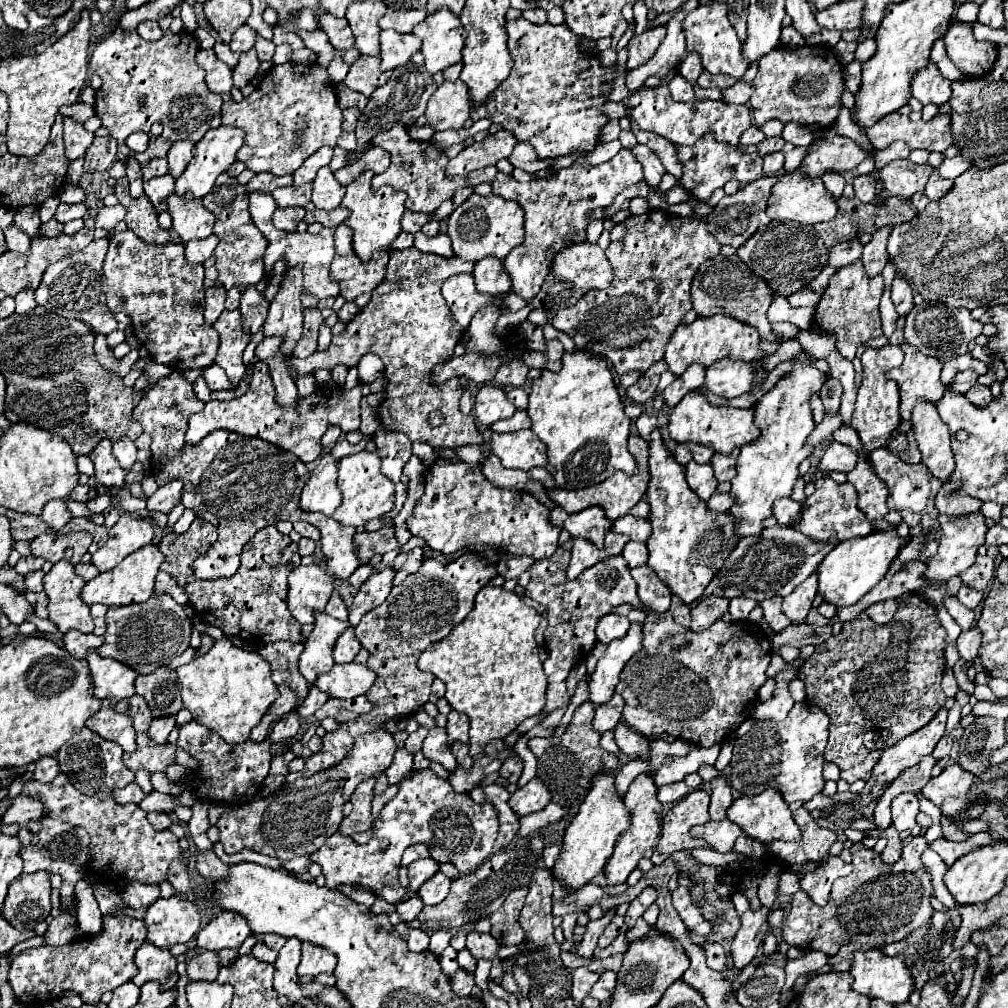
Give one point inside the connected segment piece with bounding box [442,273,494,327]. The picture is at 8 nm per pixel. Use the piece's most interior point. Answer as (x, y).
(460, 293)

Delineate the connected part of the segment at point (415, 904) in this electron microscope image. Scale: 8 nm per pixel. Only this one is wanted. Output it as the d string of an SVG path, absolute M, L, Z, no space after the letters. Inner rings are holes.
M410 897L410 899L400 901L400 903L396 905L396 913L398 913L400 921L412 923L412 921L416 919L416 915L422 911L422 907L424 907L424 905L422 905L420 897Z

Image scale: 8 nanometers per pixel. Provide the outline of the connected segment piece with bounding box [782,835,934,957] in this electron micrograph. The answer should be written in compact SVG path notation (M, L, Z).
M914 837L914 841L910 845L906 845L906 853L900 857L898 863L894 865L886 865L880 859L880 853L876 853L874 849L866 849L862 843L854 843L854 847L850 849L854 855L854 871L844 877L844 879L836 879L832 885L832 893L830 899L824 907L818 907L814 901L810 901L810 897L806 897L806 893L796 893L792 899L792 909L790 915L784 921L782 927L782 937L788 937L790 945L808 949L808 947L818 947L818 937L828 937L828 955L836 955L840 949L840 933L844 933L844 943L860 937L860 935L884 935L886 941L900 941L904 937L908 937L914 929L928 925L932 919L934 909L930 907L930 897L932 897L932 883L930 883L930 873L922 867L920 863L920 855L926 849L926 839Z

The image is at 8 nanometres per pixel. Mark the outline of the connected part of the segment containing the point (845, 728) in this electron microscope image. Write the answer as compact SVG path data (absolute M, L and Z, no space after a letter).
M916 593L904 595L902 601L904 603L900 609L886 625L874 623L866 613L854 621L844 623L842 631L820 643L812 657L808 657L800 667L798 677L806 683L808 693L806 703L826 709L830 717L830 739L824 757L826 761L832 761L840 767L840 777L848 783L854 783L858 779L868 781L874 765L882 757L882 751L928 725L946 701L946 695L940 687L946 671L946 631L938 621L936 609L924 603Z

